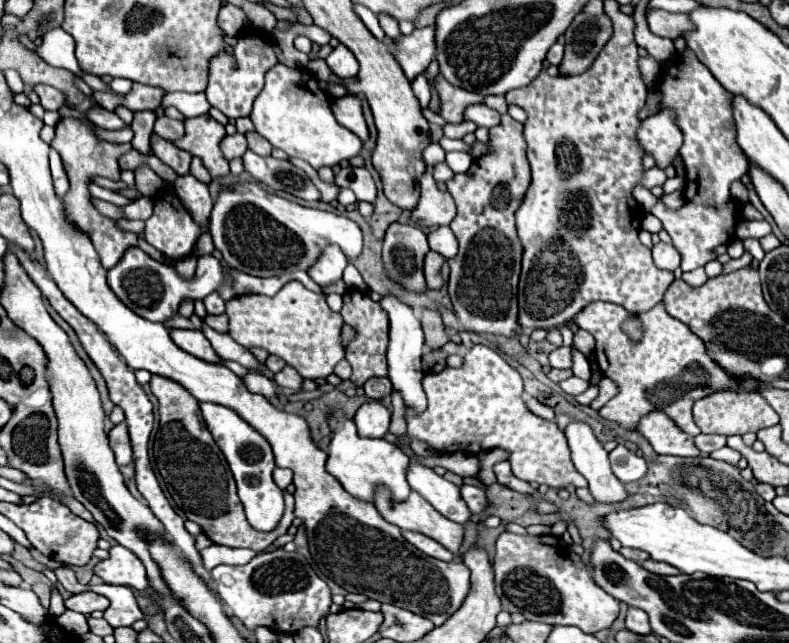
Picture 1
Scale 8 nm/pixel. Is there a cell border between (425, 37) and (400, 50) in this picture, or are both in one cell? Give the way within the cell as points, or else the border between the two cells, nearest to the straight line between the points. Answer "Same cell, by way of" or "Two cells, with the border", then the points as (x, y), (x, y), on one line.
Same cell, by way of (413, 45)

